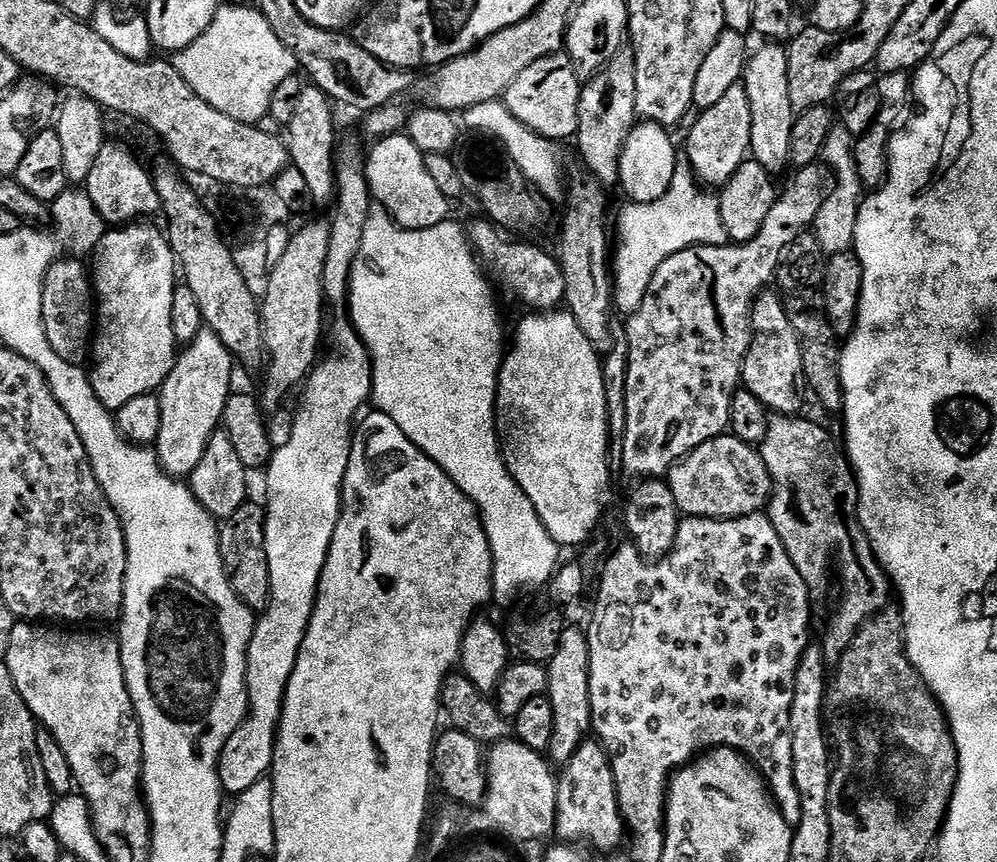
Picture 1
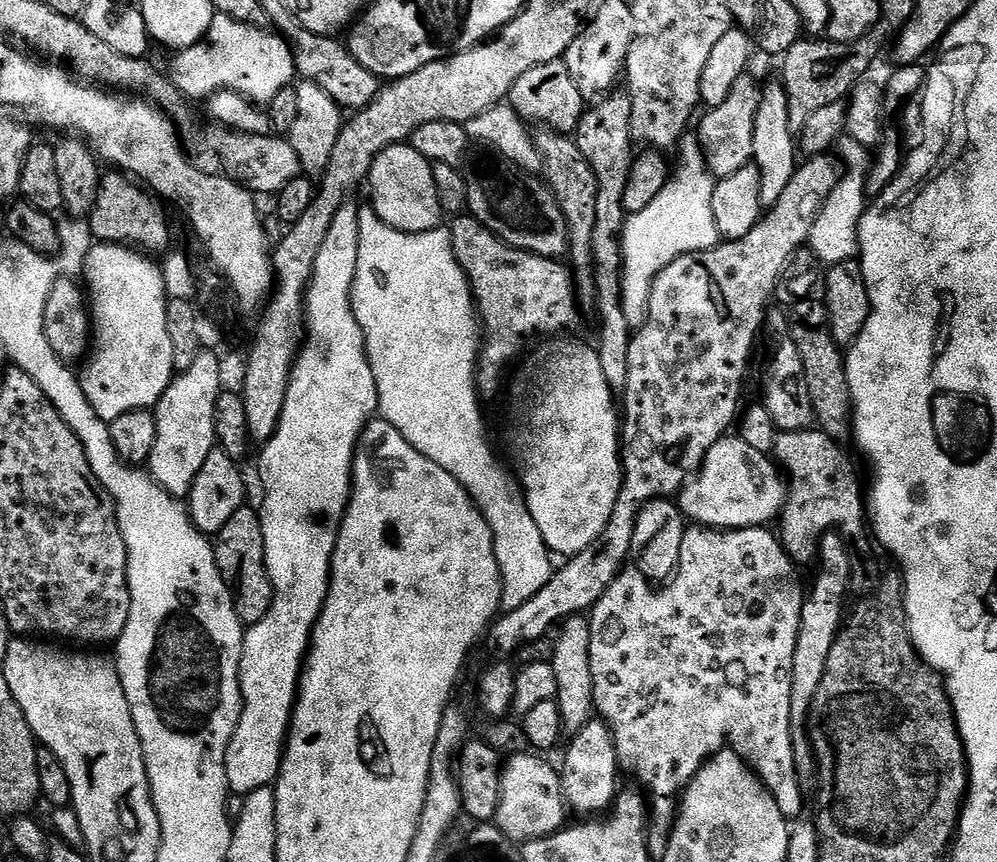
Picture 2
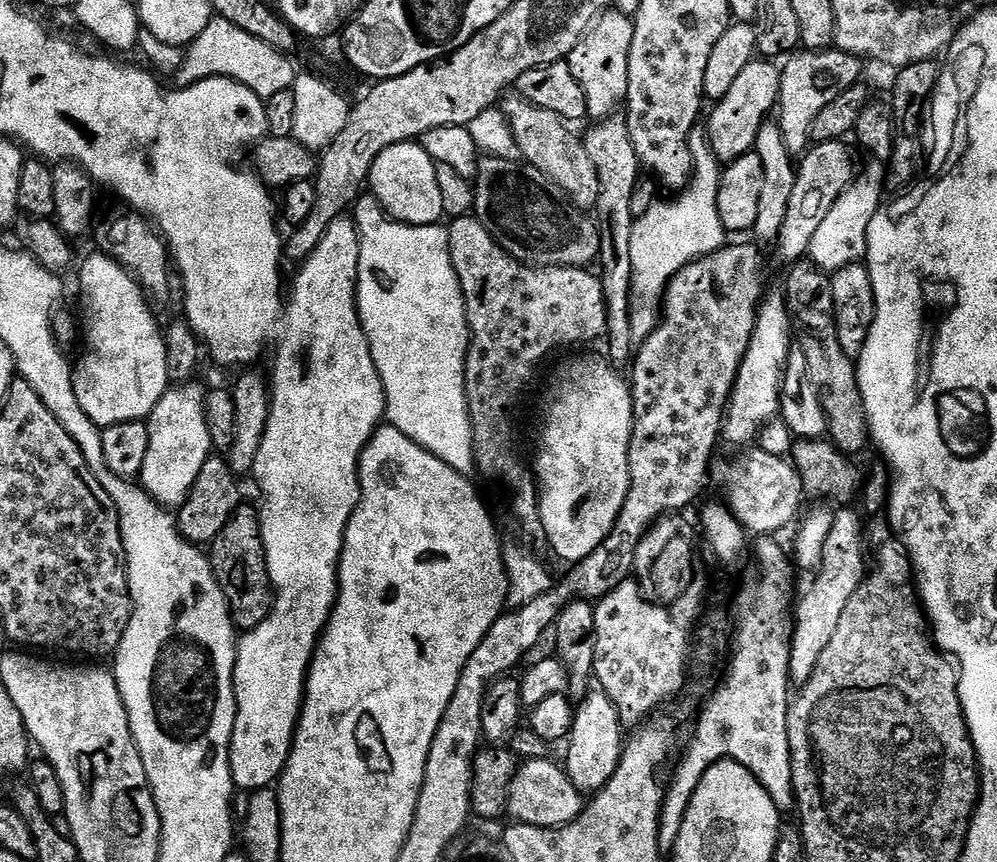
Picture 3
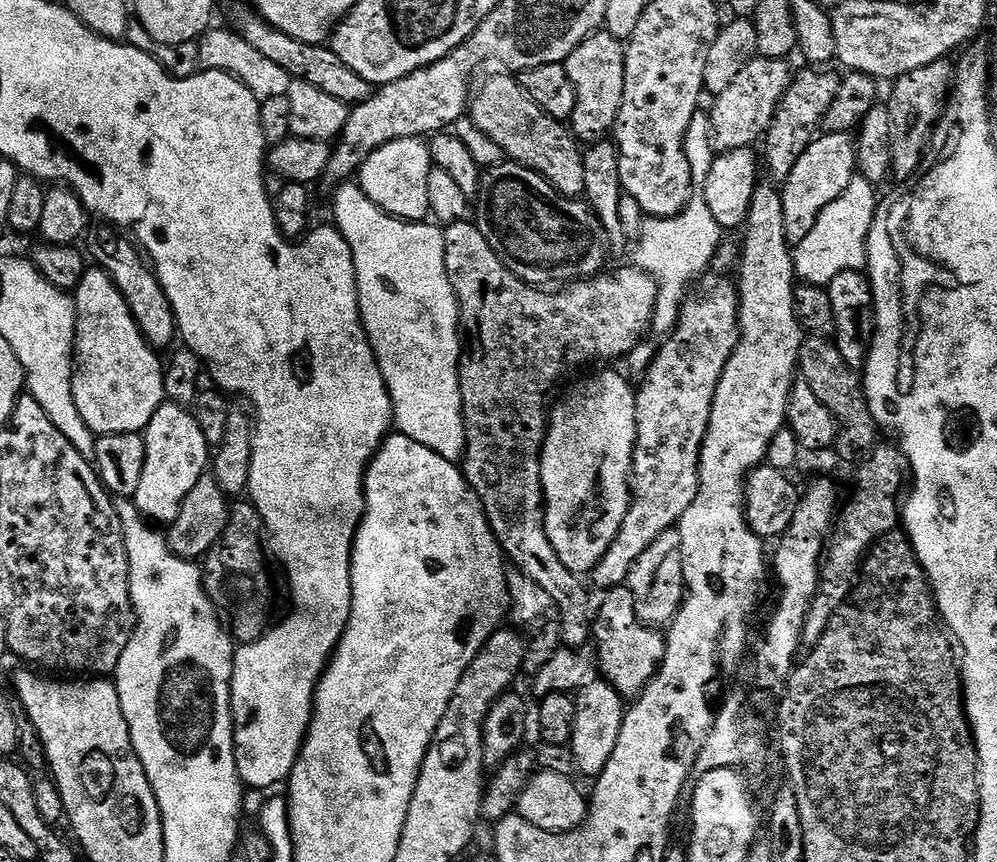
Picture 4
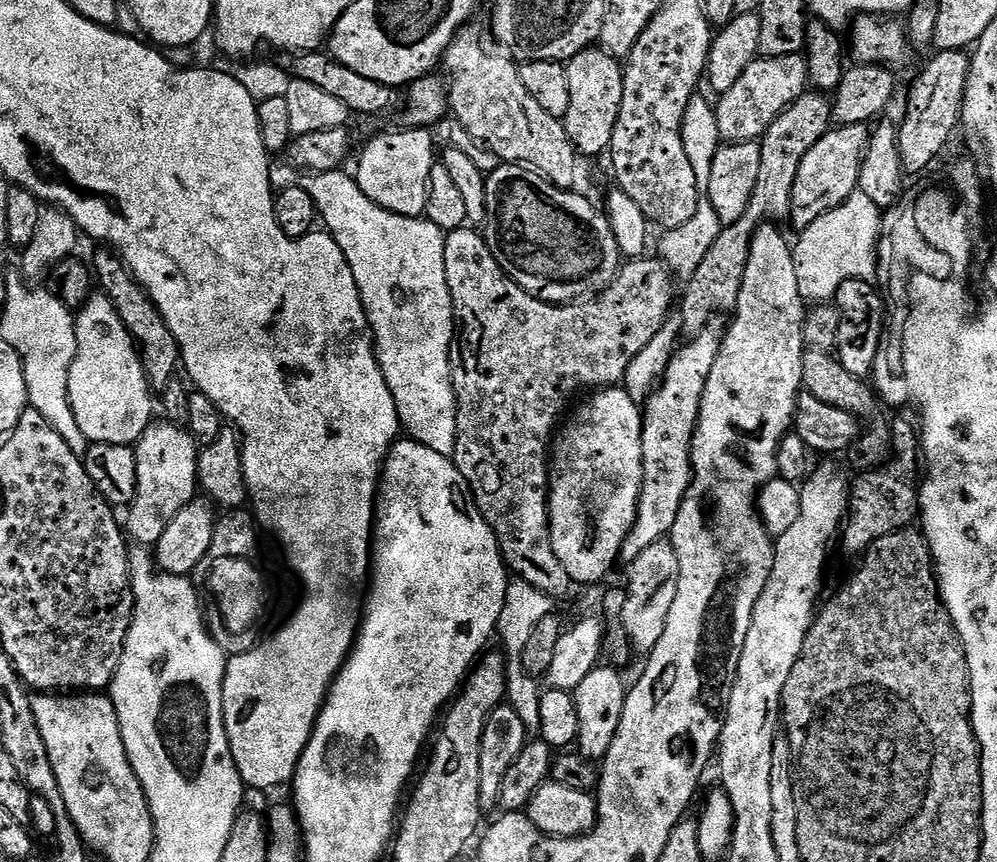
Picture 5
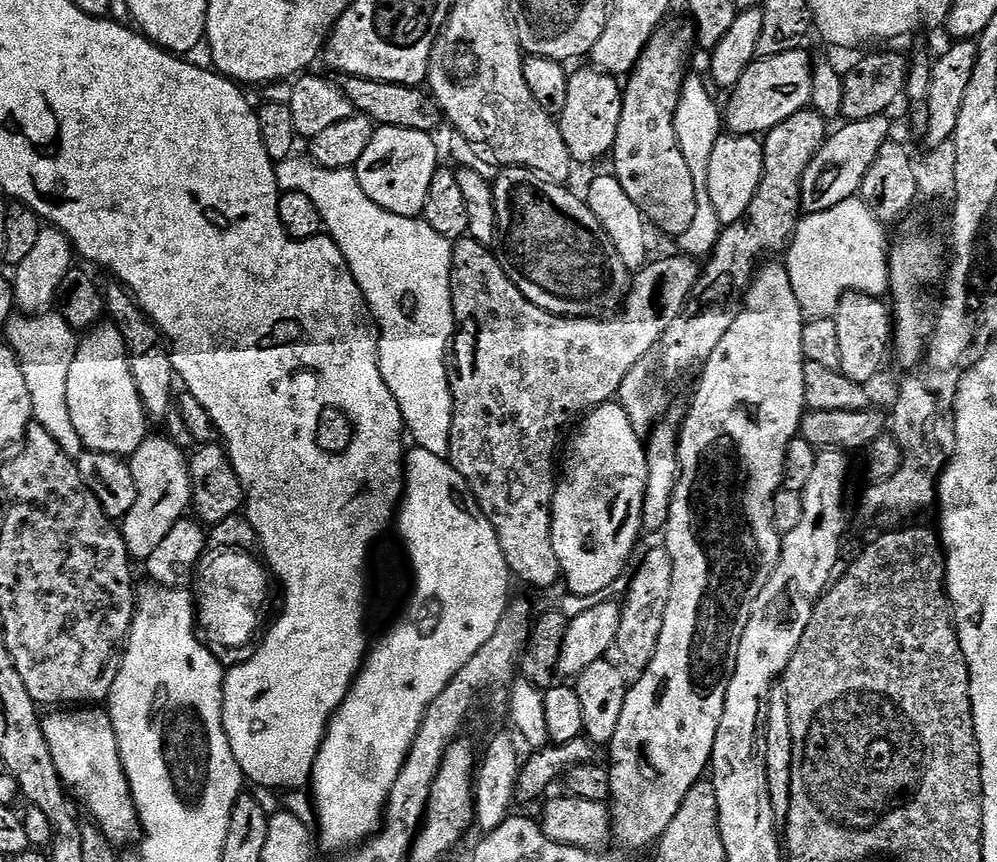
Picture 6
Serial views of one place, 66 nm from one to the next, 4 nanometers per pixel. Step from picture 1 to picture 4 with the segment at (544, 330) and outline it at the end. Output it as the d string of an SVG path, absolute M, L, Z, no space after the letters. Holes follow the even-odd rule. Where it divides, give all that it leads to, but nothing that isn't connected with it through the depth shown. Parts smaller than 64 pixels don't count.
M600 372L597 376L588 376L581 384L576 384L568 392L568 397L560 405L551 409L548 426L544 434L544 442L540 449L540 473L542 474L542 486L544 487L544 525L546 534L558 550L558 558L562 558L562 566L566 566L571 572L577 574L591 573L599 564L600 559L610 550L610 542L622 530L622 522L626 518L629 506L632 505L632 455L636 449L636 394L633 385L628 385L627 375L619 376L616 372Z

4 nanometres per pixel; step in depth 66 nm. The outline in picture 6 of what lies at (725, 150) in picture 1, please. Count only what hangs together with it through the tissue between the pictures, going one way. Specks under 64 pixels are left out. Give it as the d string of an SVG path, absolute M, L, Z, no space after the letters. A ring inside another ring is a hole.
M790 50L774 58L761 56L742 74L736 87L731 89L726 104L726 128L734 136L759 137L774 126L786 122L794 114L805 111L811 105L814 78L812 69L814 60L807 51Z

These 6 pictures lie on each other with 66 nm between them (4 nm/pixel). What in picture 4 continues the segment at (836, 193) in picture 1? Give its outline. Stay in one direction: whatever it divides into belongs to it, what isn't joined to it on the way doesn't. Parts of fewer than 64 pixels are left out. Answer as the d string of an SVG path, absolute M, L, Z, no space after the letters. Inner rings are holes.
M853 175L850 186L822 214L818 214L818 222L814 222L814 230L806 234L802 243L795 245L794 259L796 261L796 275L803 283L817 286L827 286L831 280L838 278L846 270L861 270L868 263L868 235L872 229L872 223L876 221L878 209L876 209L877 189L865 176Z

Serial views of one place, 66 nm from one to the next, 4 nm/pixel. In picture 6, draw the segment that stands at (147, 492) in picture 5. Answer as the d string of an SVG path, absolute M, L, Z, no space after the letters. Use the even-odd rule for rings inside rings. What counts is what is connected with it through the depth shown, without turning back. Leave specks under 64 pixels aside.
M164 434L149 435L130 457L138 498L134 502L134 510L130 510L130 514L123 518L122 531L129 557L133 561L146 562L150 554L158 550L158 545L164 541L166 534L174 530L178 521L185 519L187 512L184 511L189 511L192 503L192 475L188 462L185 449L176 446Z

